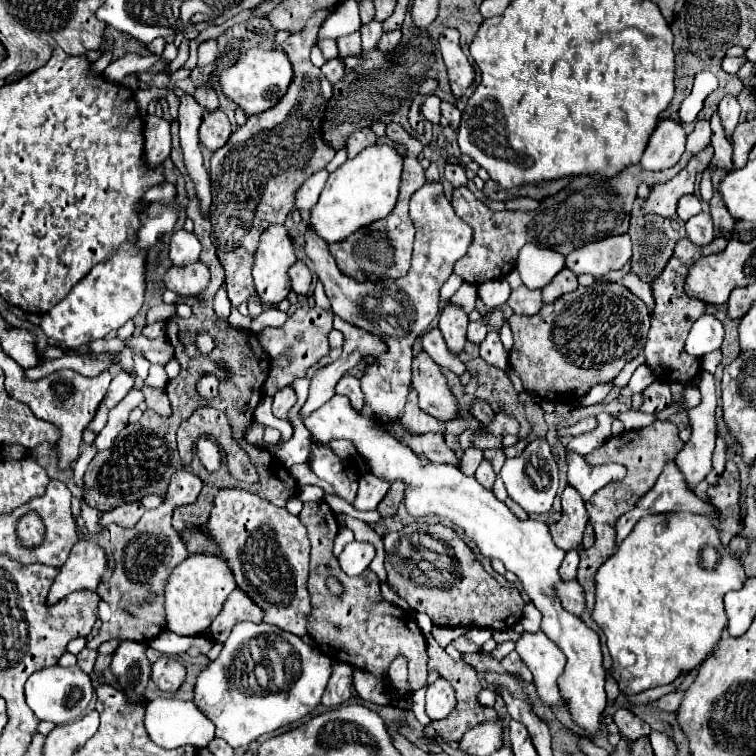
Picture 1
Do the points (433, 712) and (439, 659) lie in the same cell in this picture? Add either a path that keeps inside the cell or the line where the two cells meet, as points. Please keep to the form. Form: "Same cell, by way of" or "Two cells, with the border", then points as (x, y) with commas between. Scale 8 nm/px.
Two cells, with the border (432, 720), (445, 719), (456, 709), (457, 705), (454, 686), (451, 684), (451, 681), (440, 676)

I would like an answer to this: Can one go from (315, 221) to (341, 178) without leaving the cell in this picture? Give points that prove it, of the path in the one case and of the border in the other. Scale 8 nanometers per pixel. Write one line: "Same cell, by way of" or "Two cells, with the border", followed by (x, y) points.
Same cell, by way of (338, 209)

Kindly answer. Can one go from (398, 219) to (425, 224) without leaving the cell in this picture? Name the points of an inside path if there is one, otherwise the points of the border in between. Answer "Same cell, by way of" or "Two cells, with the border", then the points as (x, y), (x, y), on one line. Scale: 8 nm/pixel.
Two cells, with the border (412, 222), (409, 214), (410, 199), (427, 181)

